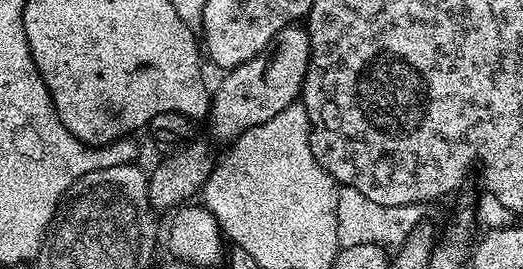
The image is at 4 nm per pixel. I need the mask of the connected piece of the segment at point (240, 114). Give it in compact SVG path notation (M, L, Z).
M306 27L282 28L269 45L266 54L254 56L249 62L230 69L211 93L209 121L211 132L219 140L233 142L245 130L269 122L300 99L305 74L311 57L311 43Z

